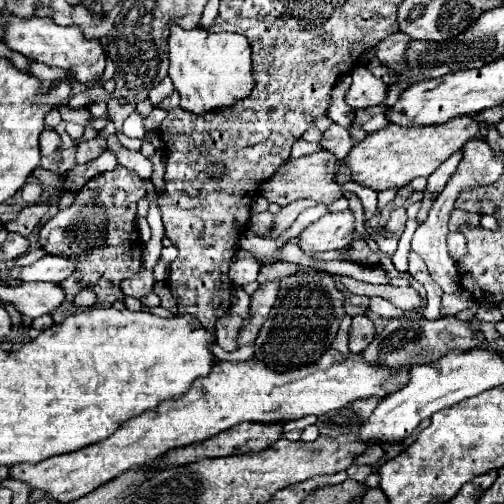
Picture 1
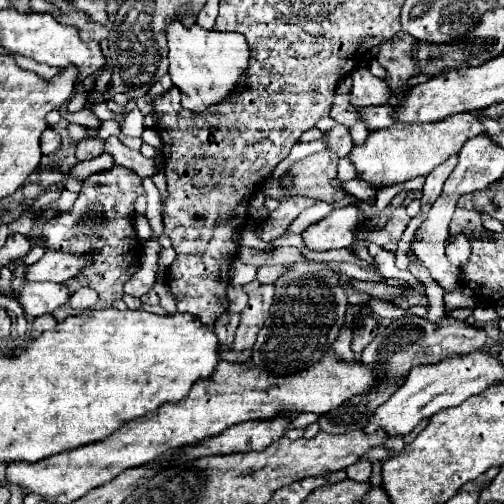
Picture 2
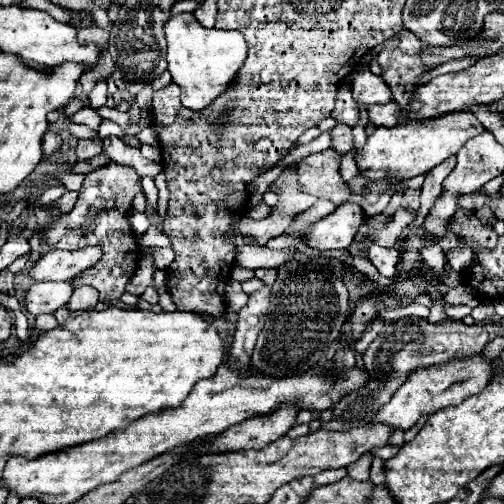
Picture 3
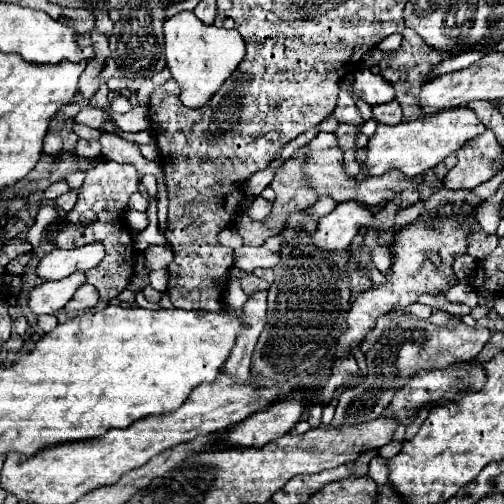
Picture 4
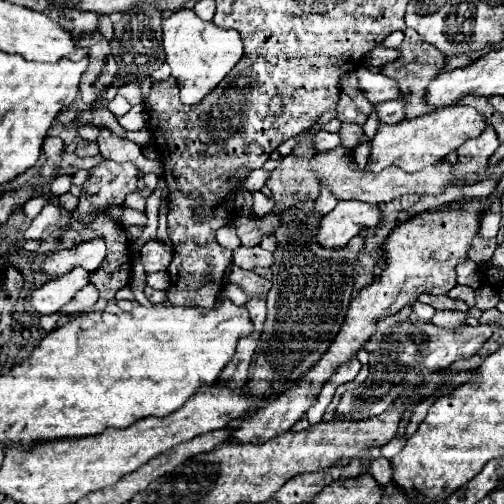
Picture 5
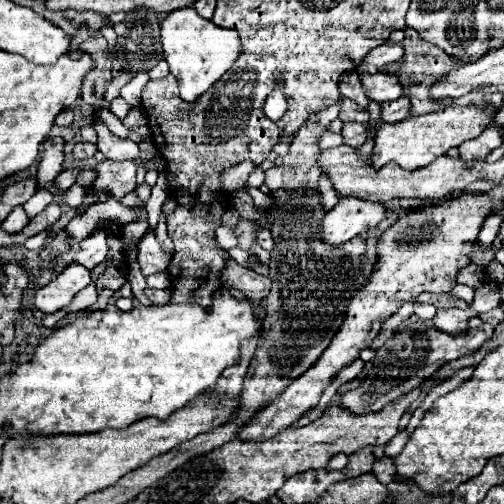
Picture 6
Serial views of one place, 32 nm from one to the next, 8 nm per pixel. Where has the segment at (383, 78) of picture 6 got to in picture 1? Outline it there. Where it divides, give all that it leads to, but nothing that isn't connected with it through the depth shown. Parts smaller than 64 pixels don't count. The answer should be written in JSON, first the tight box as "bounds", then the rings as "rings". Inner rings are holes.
{"bounds":[346,66,388,108],"rings":[[[356,66],[352,70],[352,86],[346,92],[346,102],[352,108],[368,108],[384,104],[388,86],[372,76],[372,72],[366,66]]]}

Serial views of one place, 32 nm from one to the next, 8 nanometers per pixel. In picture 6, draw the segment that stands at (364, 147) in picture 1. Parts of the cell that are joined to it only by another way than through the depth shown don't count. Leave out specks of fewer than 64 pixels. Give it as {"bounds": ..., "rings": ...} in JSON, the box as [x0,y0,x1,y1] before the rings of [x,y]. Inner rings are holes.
{"bounds":[370,104,496,170],"rings":[[[486,104],[486,106],[450,106],[432,114],[422,114],[422,116],[408,116],[402,122],[396,124],[380,124],[376,138],[374,138],[374,156],[370,158],[374,168],[380,168],[388,162],[396,162],[406,170],[422,168],[428,166],[434,158],[446,154],[452,146],[460,146],[464,140],[476,138],[482,134],[482,130],[494,122],[496,116],[496,106]]]}

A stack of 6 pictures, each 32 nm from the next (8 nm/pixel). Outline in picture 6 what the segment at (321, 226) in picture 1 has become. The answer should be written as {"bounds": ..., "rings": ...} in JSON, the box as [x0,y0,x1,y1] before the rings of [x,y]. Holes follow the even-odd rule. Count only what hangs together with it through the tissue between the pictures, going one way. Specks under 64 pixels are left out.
{"bounds":[322,196,386,244],"rings":[[[346,196],[340,198],[340,202],[324,216],[324,224],[322,224],[322,240],[326,240],[328,244],[340,244],[346,242],[354,236],[360,236],[362,232],[368,232],[372,228],[376,228],[386,216],[386,206],[376,202],[372,204],[370,200],[356,200],[354,196]]]}

